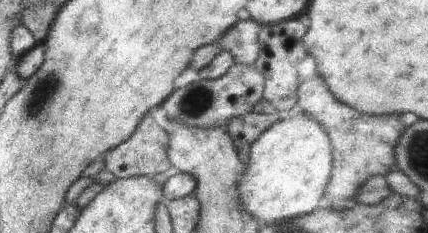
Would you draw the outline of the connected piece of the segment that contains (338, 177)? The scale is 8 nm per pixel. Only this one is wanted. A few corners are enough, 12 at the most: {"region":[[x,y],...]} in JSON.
{"region":[[320,72],[298,88],[302,112],[336,144],[336,208],[394,166],[402,116],[368,116],[330,94]]}

